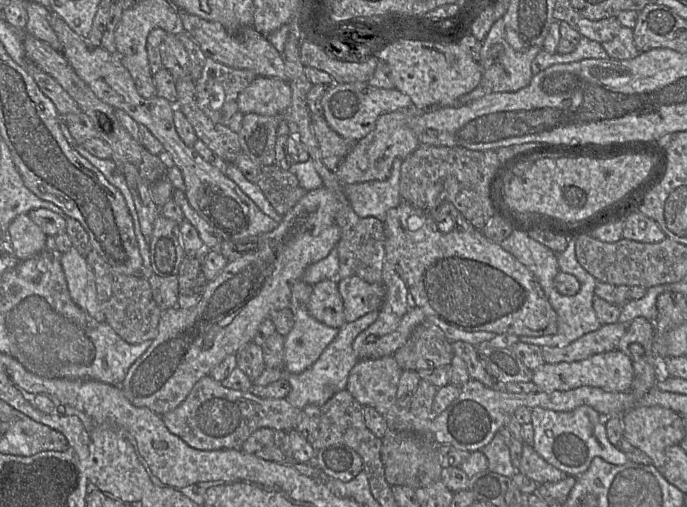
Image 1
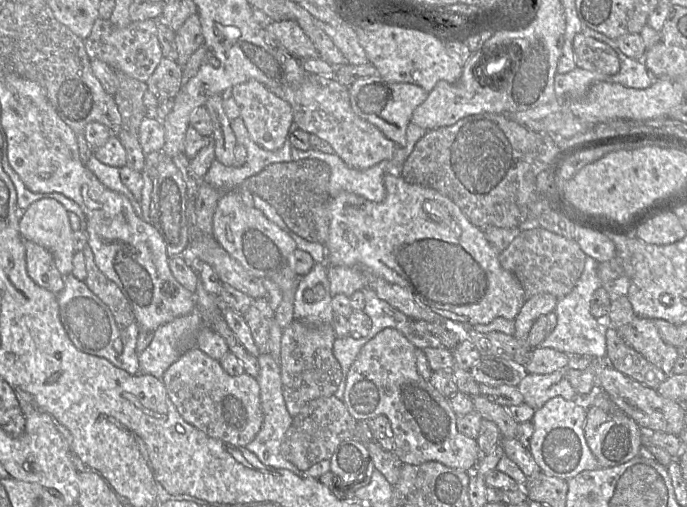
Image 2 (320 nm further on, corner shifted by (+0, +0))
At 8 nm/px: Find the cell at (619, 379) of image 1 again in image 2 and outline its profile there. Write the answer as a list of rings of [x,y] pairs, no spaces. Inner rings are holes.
[[[561,368],[551,374],[523,374],[517,387],[524,403],[536,411],[557,396],[565,400],[577,399],[578,395],[567,379],[567,371],[567,368]]]

